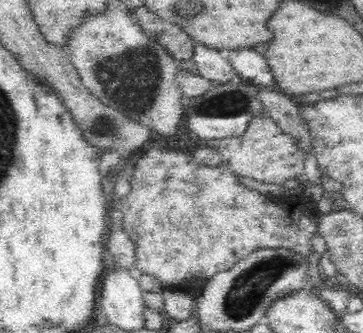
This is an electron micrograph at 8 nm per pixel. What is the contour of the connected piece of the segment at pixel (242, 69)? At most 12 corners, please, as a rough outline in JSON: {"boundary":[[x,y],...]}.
{"boundary":[[253,48],[230,50],[226,58],[241,81],[272,88],[274,78]]}

